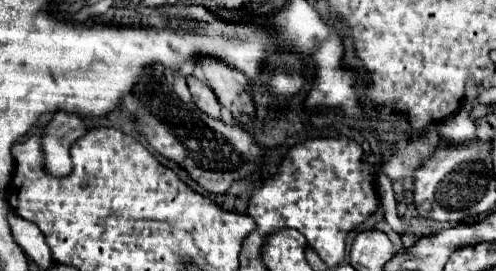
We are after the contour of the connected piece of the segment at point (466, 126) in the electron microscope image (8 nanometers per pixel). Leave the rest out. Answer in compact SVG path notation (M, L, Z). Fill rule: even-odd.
M461 106L459 118L455 118L455 114L451 114L443 122L439 122L441 144L445 144L445 142L455 142L455 144L471 142L473 138L477 138L475 128L477 128L477 124L471 120L471 114L467 112L465 106Z

